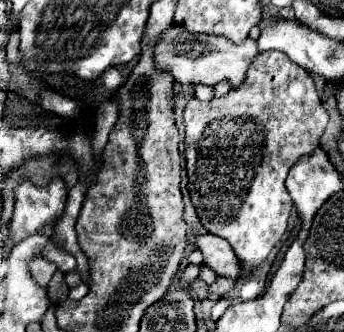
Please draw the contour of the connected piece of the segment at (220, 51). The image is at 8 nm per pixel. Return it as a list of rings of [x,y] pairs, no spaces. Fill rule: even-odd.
[[[175,26],[171,30],[165,30],[155,46],[153,52],[153,62],[155,68],[167,70],[173,74],[173,80],[179,84],[207,84],[215,86],[221,80],[229,80],[231,86],[239,86],[243,82],[245,72],[249,64],[257,56],[257,42],[247,38],[241,44],[233,44],[227,38],[221,36],[207,36],[207,34],[191,34],[183,30],[183,26]]]

